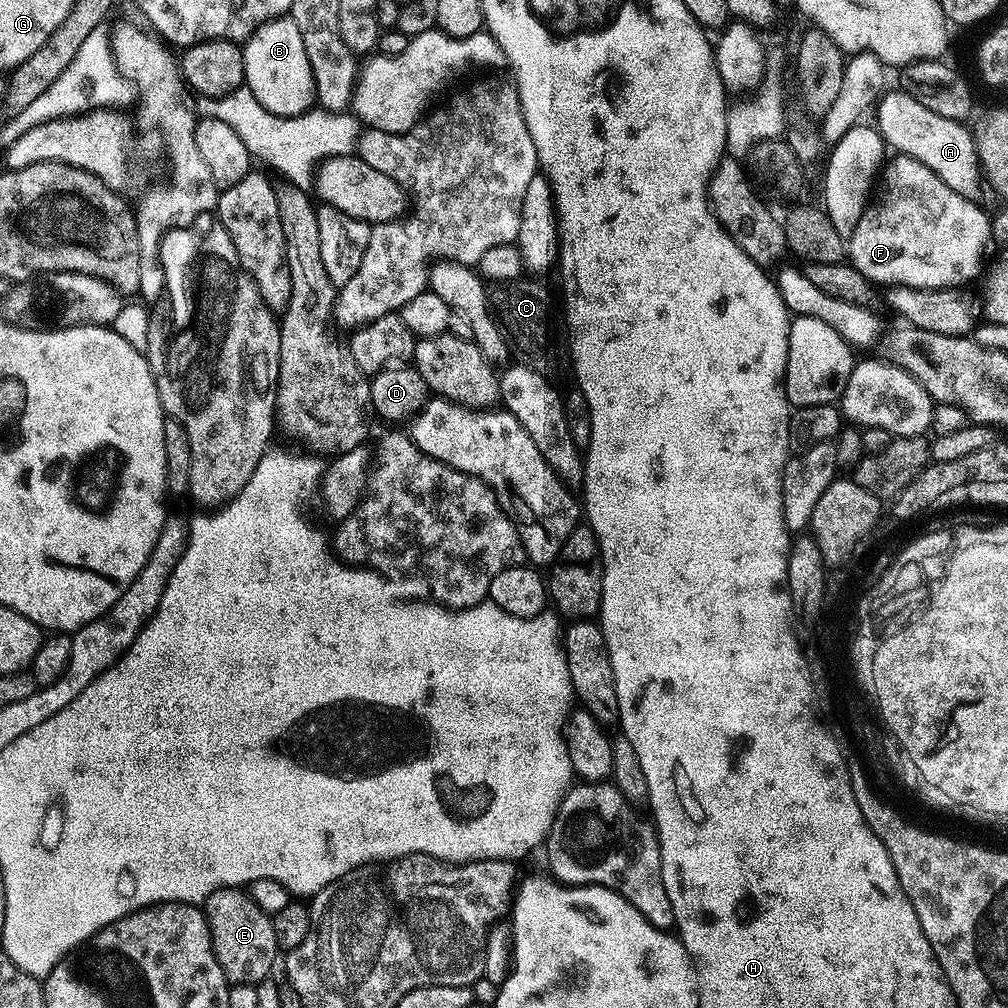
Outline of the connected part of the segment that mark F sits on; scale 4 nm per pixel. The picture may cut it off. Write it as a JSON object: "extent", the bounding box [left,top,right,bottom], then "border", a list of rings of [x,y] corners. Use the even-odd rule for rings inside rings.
{"extent":[846,155,993,286],"border":[[[893,155],[881,167],[878,187],[864,207],[862,218],[858,218],[858,226],[846,238],[847,259],[876,286],[968,286],[976,275],[976,279],[981,275],[986,264],[984,251],[988,240],[993,239],[989,213],[984,213],[980,206],[977,201],[950,190],[922,162]]]}

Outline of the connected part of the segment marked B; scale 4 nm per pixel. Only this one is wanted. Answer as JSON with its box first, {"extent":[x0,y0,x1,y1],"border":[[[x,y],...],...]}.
{"extent":[243,16,315,116],"border":[[[290,16],[264,23],[248,37],[243,50],[245,87],[264,109],[279,116],[300,116],[315,105],[313,71],[310,70],[302,34]]]}

